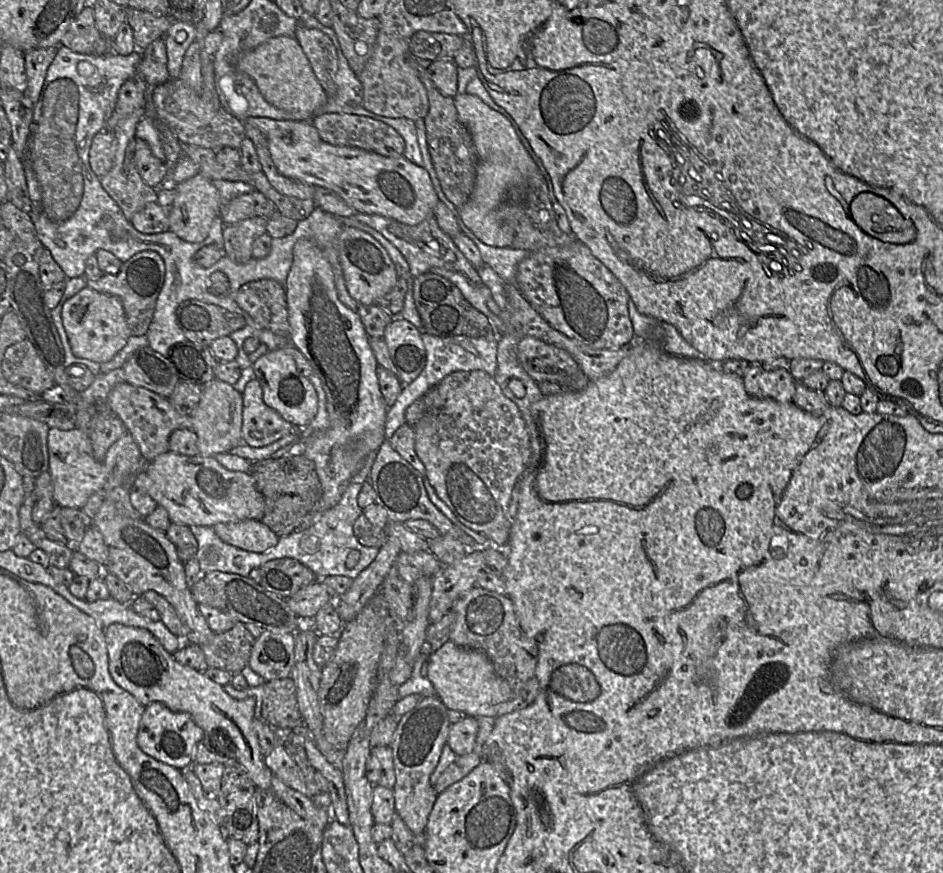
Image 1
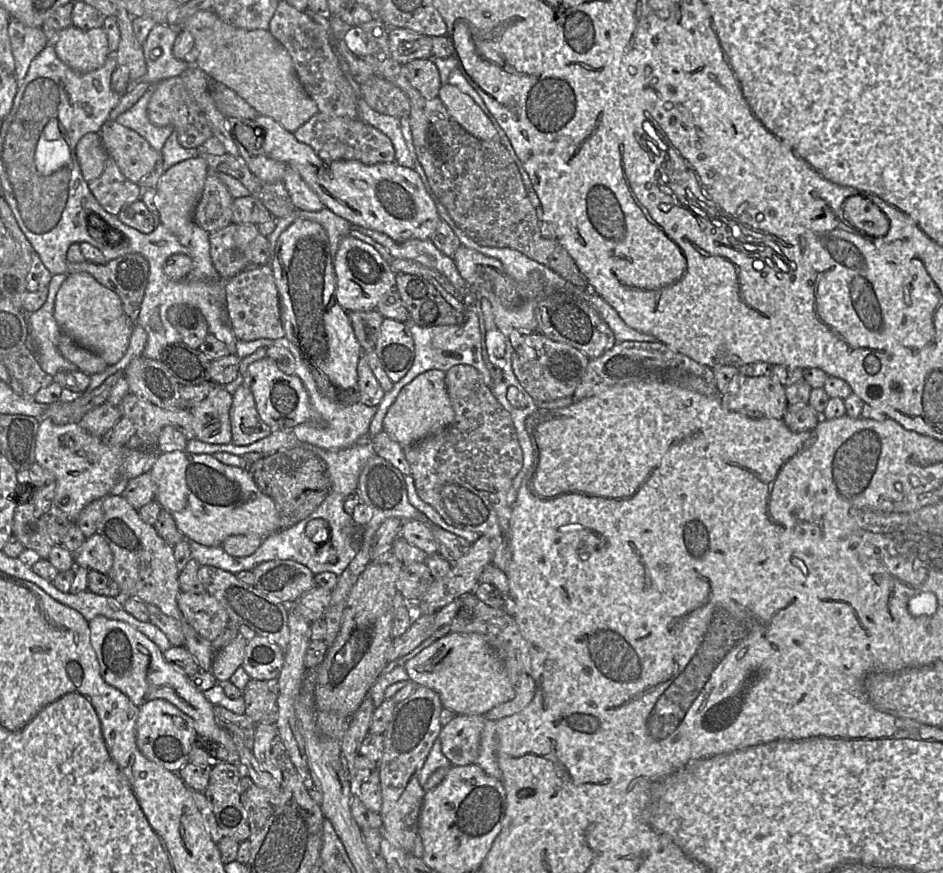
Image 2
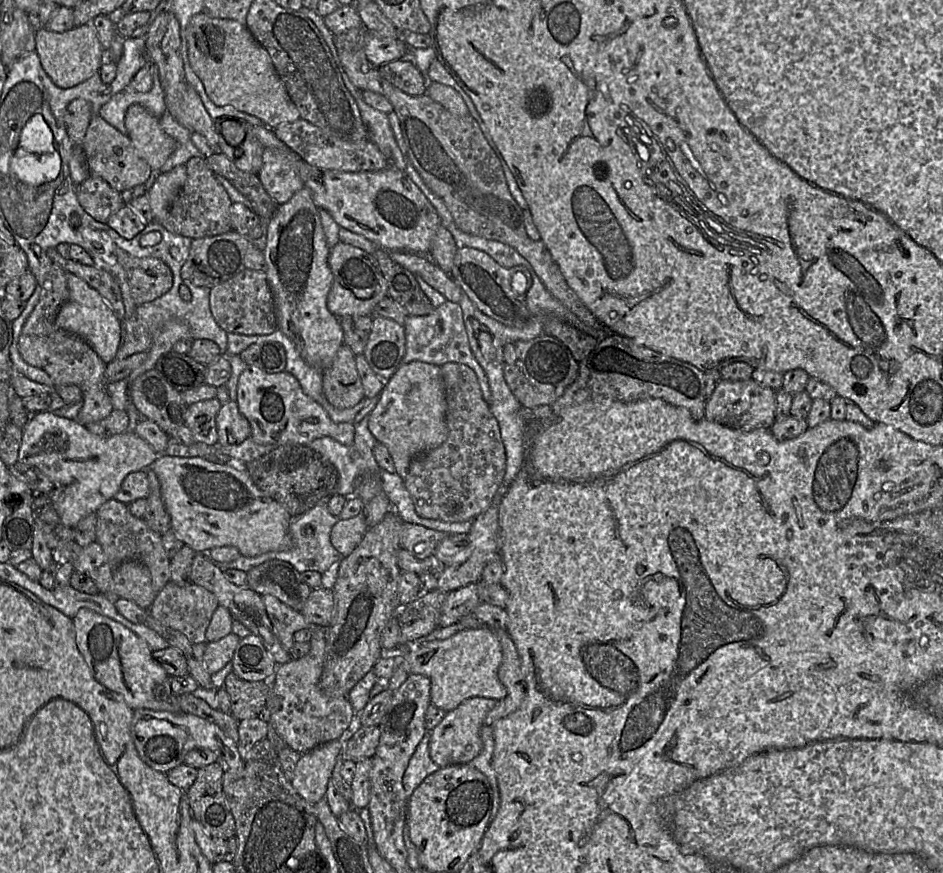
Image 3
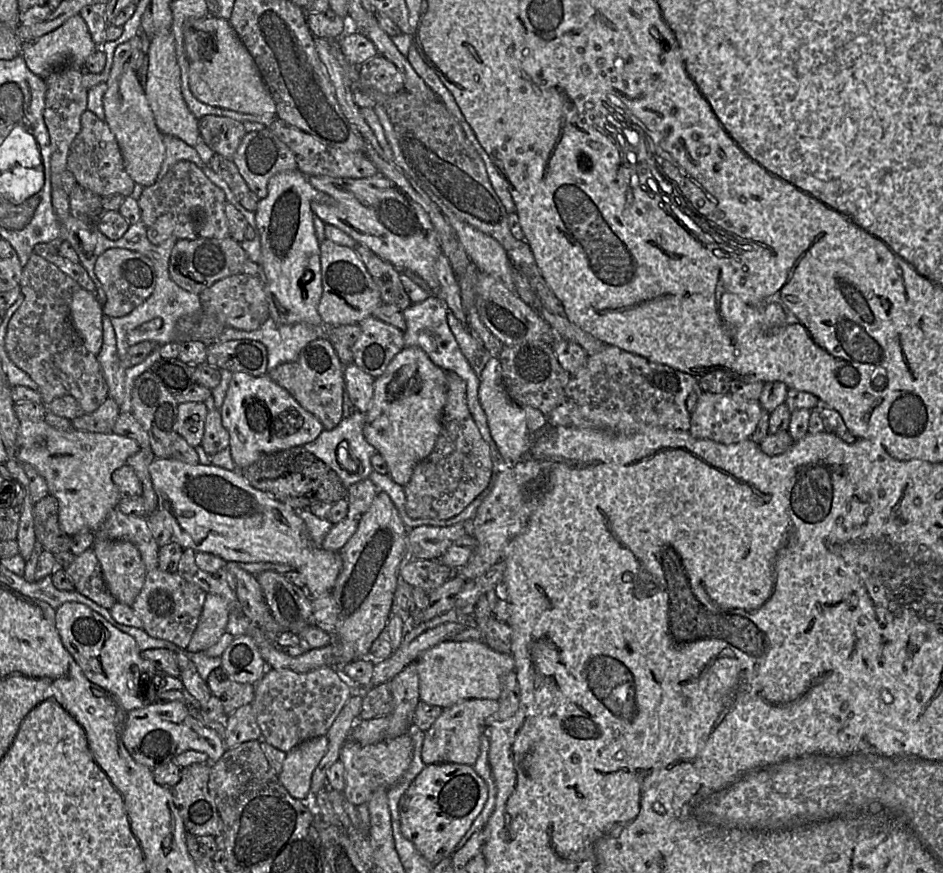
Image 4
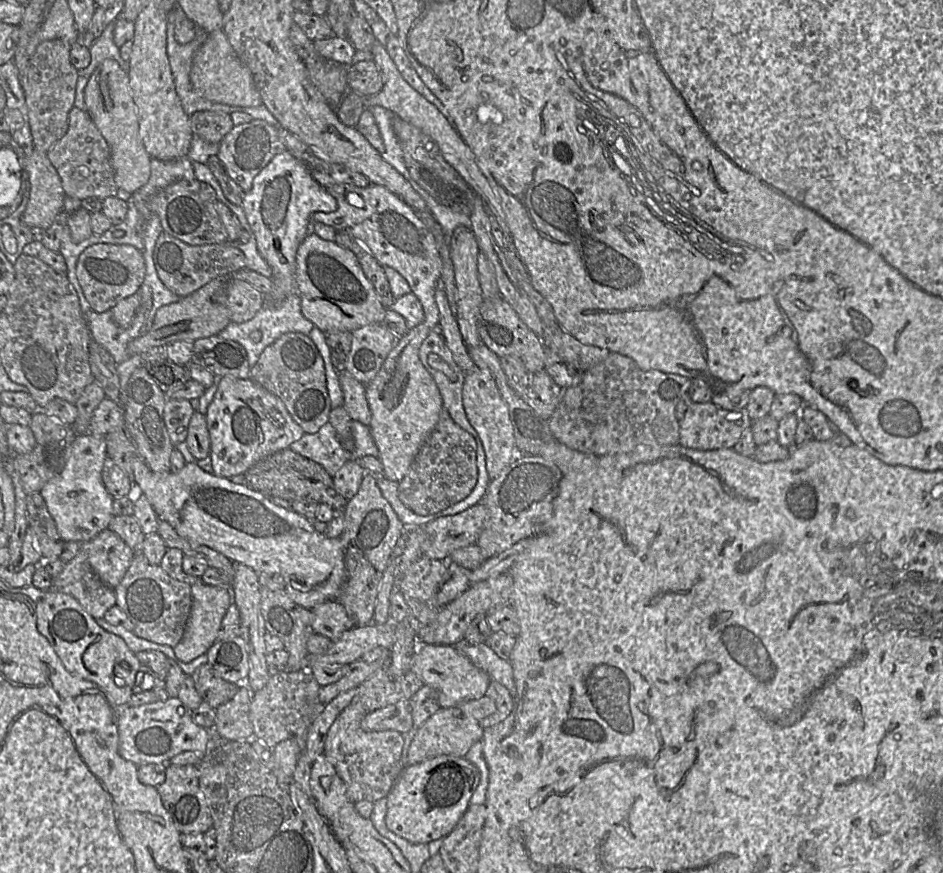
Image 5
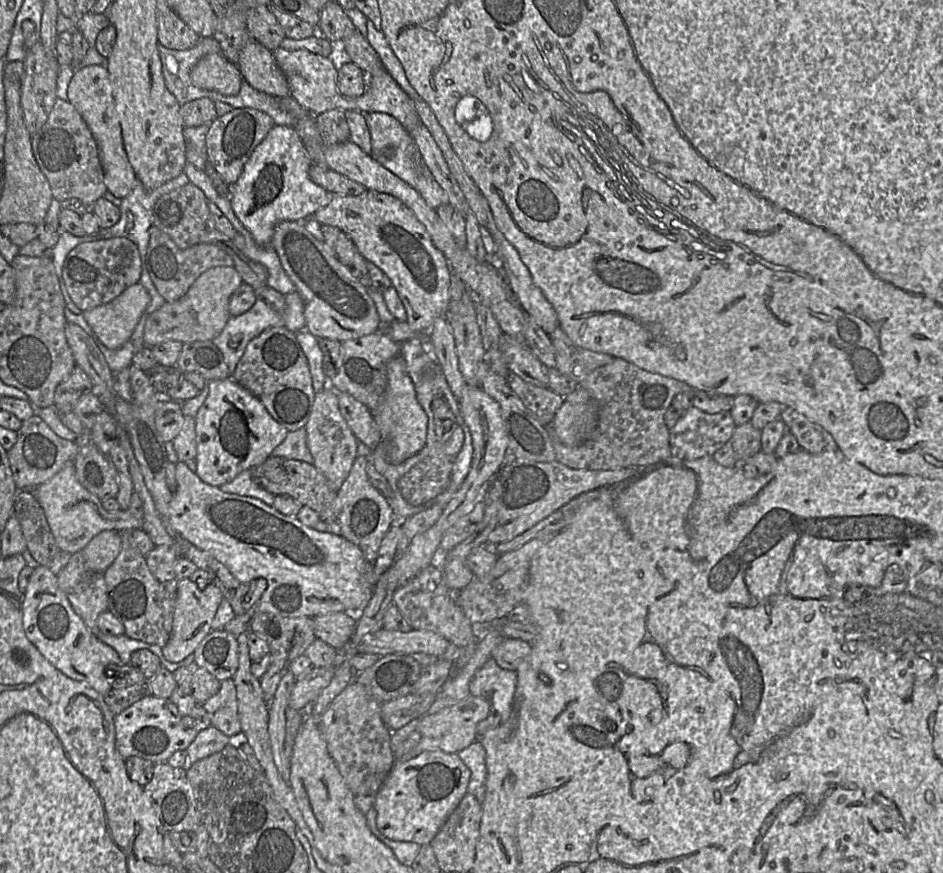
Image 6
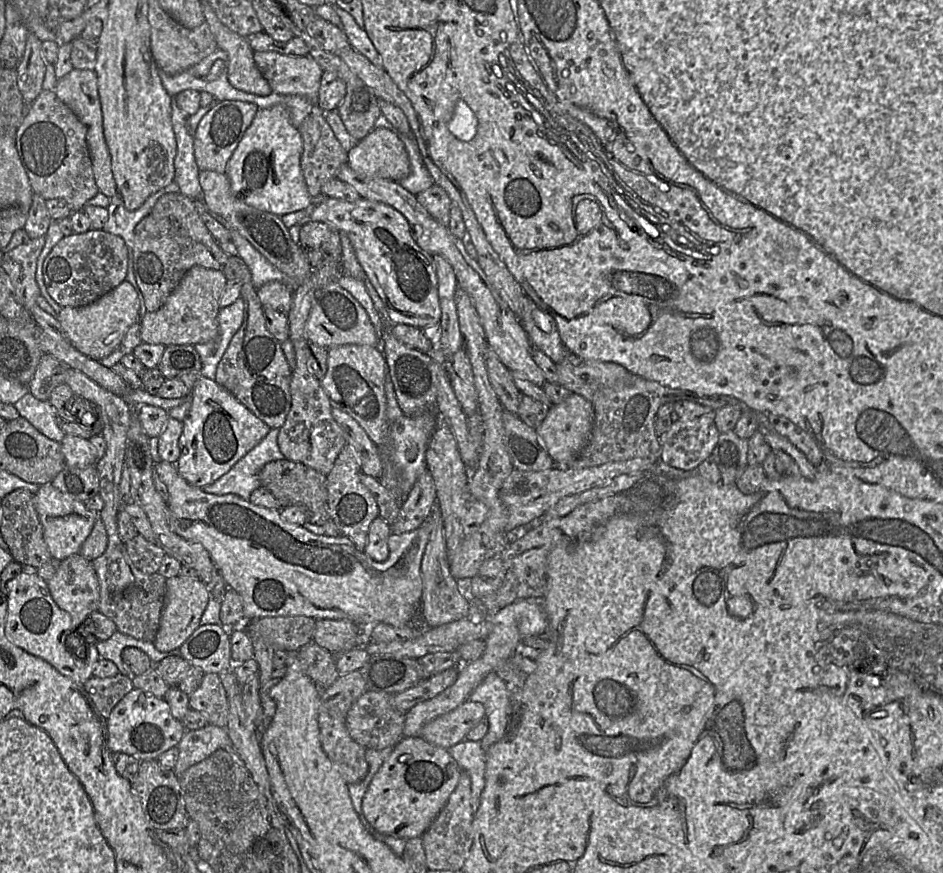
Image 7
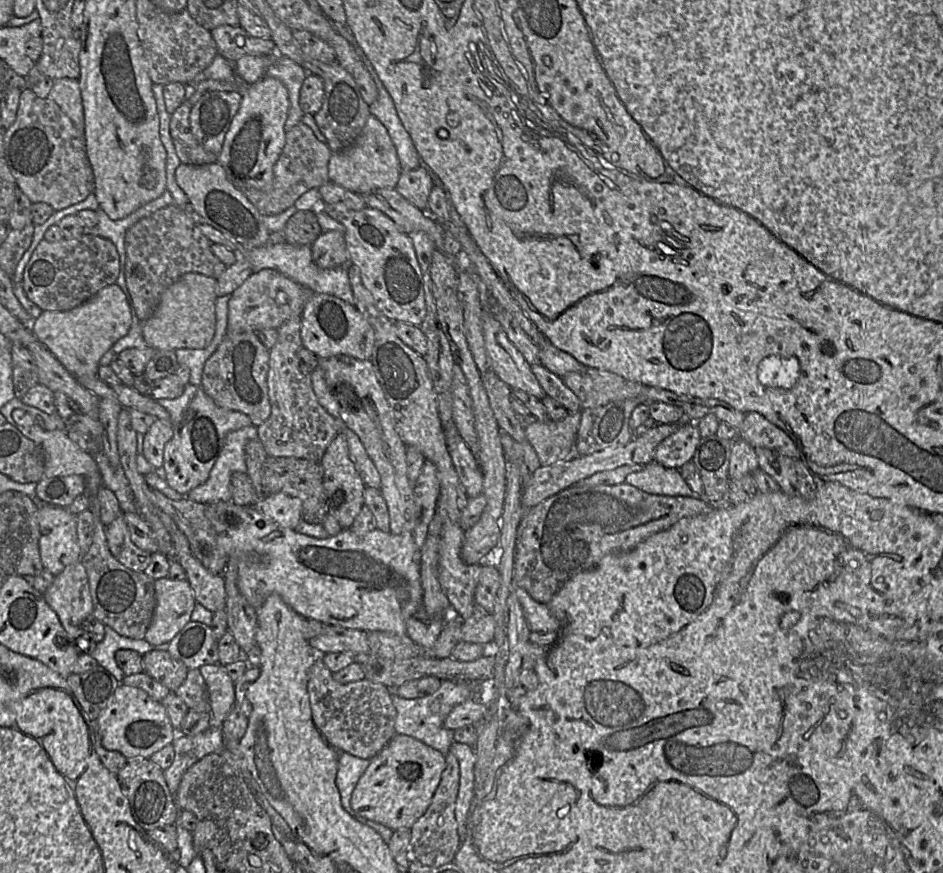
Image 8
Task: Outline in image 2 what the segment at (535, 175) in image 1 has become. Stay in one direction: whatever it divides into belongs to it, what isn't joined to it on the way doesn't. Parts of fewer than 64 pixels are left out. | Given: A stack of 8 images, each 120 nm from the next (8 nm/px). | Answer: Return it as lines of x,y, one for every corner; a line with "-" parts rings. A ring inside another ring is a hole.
443,84
438,93
450,116
468,133
479,140
500,142
493,121
467,94
451,84

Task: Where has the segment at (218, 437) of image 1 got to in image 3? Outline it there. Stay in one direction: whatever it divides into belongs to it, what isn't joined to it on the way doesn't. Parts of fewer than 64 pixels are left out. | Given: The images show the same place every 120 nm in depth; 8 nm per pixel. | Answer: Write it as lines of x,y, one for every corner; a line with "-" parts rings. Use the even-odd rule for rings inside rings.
216,397
187,406
184,424
190,429
194,441
217,444
216,416
221,406
222,403

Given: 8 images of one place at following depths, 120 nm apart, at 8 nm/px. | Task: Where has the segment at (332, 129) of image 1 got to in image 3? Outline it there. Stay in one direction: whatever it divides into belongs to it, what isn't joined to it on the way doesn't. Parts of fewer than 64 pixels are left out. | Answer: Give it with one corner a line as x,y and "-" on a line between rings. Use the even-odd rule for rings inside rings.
304,119
282,124
274,128
275,135
311,166
342,172
373,172
388,166
379,148
368,138
348,142
337,138

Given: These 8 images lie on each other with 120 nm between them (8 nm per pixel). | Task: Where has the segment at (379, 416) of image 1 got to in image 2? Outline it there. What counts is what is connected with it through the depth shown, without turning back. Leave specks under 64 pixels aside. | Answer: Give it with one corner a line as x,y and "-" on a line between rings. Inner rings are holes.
296,219
279,236
269,265
279,293
285,337
291,341
314,378
319,392
333,402
357,403
357,365
364,351
358,342
348,313
336,300
336,275
324,228
313,221

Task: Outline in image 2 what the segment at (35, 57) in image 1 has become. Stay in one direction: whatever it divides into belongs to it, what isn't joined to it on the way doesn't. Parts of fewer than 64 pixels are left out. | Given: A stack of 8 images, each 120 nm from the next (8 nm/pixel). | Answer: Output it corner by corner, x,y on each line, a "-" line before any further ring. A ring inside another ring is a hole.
10,18
8,33
12,54
15,60
13,76
21,82
32,60
50,43
41,28
32,27

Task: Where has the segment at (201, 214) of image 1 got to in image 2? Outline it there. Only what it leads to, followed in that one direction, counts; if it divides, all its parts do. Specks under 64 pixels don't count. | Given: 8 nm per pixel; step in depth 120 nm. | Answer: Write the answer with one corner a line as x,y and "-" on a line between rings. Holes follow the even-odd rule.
201,157
185,160
166,170
155,187
157,215
160,224
173,233
185,247
189,245
196,225
193,214
203,191
208,168

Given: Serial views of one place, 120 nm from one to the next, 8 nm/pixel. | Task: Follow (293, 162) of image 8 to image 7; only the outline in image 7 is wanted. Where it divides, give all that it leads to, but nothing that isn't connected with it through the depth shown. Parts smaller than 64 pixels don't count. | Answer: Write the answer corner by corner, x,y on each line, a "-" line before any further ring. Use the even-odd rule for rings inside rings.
320,110
305,118
298,129
303,141
301,170
309,194
318,197
323,184
336,178
341,166
346,164
347,152

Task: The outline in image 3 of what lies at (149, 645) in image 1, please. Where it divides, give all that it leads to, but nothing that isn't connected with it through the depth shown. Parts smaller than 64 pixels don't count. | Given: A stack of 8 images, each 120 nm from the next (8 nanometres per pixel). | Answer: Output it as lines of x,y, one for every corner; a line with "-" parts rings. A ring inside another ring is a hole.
82,608
72,618
77,647
94,678
124,698
133,710
183,712
171,690
171,677
152,657
145,640
113,619

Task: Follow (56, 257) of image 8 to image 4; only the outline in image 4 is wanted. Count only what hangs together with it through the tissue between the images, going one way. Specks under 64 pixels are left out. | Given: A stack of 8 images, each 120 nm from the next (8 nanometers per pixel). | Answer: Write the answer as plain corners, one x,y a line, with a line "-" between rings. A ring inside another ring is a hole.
110,248
102,253
94,266
95,283
106,294
103,312
108,317
120,317
130,313
153,293
157,274
153,262
146,255
124,248

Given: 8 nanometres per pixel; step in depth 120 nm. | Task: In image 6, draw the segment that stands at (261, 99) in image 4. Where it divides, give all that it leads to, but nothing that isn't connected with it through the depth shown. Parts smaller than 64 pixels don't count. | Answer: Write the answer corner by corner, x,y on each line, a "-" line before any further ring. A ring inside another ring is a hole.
217,53
201,58
191,71
191,79
199,88
227,96
237,95
244,81
238,67

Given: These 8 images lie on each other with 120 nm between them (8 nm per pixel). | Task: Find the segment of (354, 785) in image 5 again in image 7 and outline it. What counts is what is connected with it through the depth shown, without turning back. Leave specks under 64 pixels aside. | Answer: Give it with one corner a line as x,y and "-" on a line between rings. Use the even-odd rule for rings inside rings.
361,670
338,676
329,688
321,691
318,723
322,748
348,784
363,781
368,773
368,763
365,759
367,749
350,736
346,727
348,711
354,702
366,691
366,682

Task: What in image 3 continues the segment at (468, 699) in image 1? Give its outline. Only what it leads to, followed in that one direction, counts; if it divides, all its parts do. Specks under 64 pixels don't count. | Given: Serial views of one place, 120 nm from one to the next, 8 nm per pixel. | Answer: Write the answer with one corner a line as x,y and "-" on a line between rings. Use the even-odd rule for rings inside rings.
480,627
464,629
445,640
430,641
418,648
385,653
371,671
379,680
389,680
398,667
408,674
427,676
431,683
431,704
448,712
469,698
484,697
500,701
506,697
507,690
498,677
502,658
502,648
495,632

